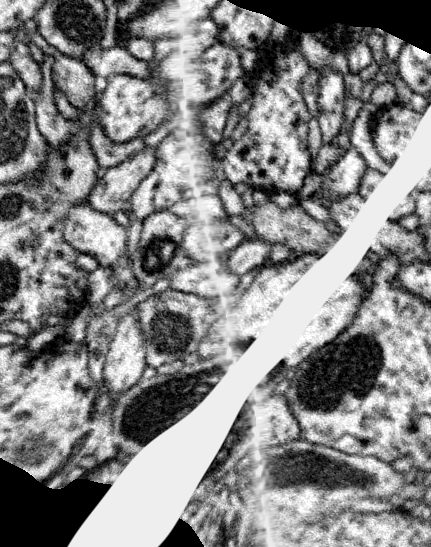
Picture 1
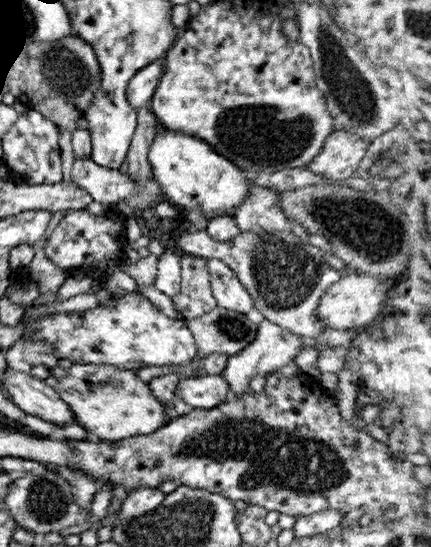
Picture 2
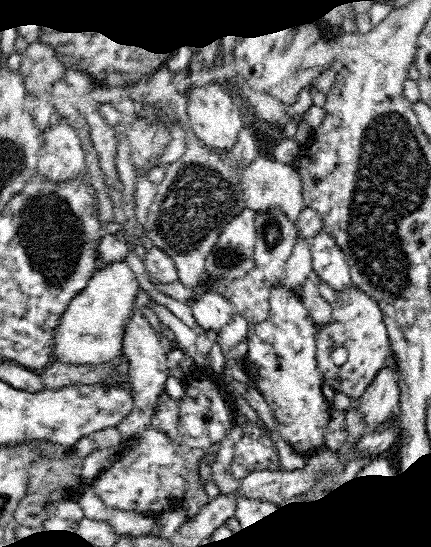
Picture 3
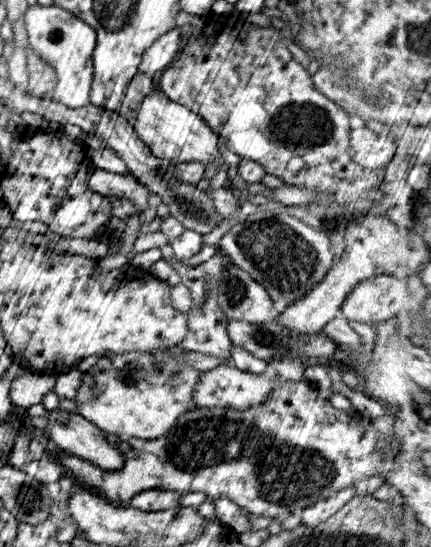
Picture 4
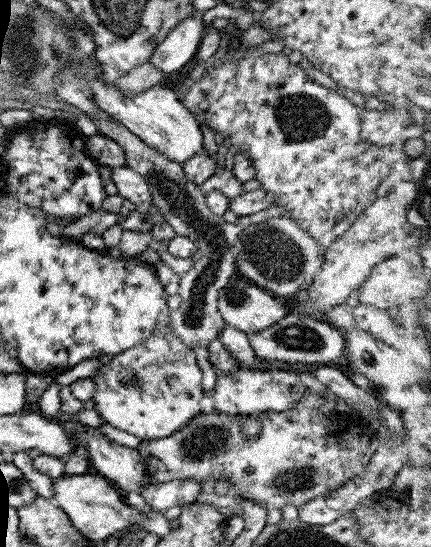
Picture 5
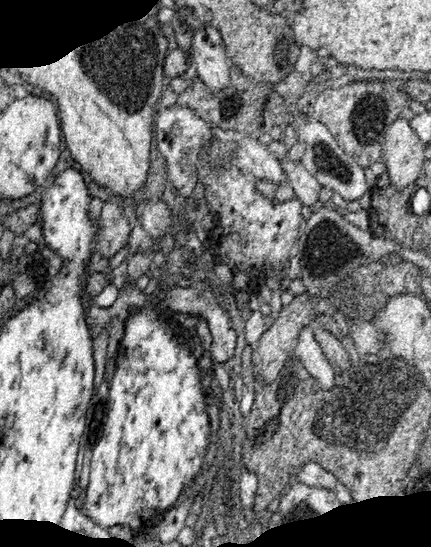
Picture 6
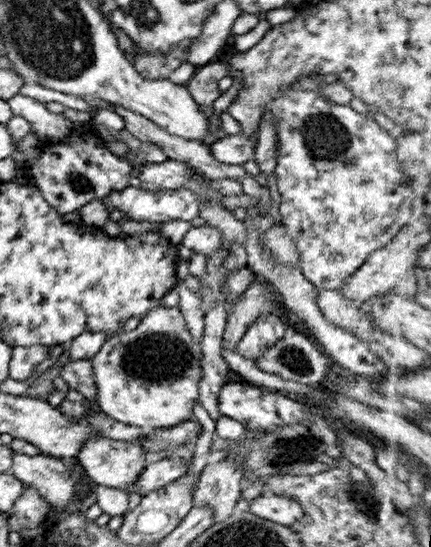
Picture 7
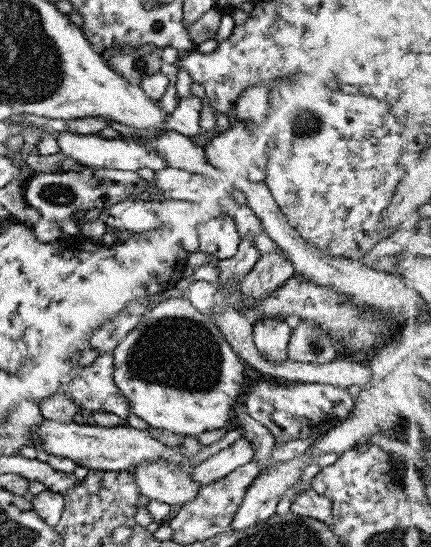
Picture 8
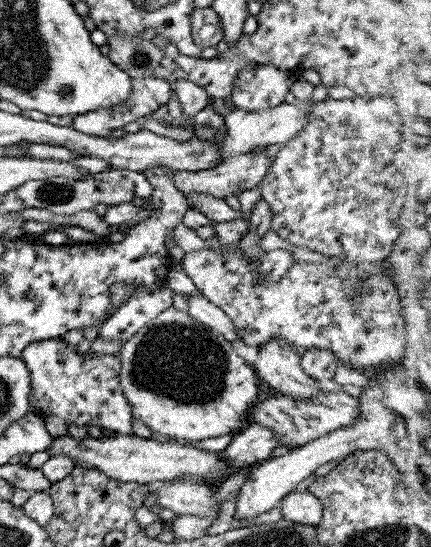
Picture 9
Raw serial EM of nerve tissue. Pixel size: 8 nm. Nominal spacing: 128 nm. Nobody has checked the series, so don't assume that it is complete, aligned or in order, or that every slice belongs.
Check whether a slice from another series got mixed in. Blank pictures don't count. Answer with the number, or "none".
6

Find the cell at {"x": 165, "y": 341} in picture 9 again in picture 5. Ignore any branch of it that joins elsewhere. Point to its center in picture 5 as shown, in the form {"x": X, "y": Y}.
{"x": 149, "y": 392}

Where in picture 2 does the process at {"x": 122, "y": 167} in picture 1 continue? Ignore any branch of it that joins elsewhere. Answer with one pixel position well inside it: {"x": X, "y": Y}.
{"x": 201, "y": 392}

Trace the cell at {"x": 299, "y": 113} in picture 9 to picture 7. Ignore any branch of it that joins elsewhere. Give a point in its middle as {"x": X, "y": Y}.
{"x": 235, "y": 149}

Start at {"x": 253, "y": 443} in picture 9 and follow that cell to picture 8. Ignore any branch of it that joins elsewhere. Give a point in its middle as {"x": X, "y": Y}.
{"x": 222, "y": 463}

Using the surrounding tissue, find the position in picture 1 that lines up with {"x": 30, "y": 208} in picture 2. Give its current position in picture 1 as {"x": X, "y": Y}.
{"x": 341, "y": 106}

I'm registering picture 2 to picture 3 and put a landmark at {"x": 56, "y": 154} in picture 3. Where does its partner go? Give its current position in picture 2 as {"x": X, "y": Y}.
{"x": 362, "y": 137}

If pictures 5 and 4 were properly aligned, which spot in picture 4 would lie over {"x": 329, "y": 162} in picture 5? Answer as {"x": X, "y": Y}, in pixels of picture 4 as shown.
{"x": 333, "y": 168}

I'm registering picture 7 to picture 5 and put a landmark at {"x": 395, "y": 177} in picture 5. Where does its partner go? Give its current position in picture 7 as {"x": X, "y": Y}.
{"x": 411, "y": 223}

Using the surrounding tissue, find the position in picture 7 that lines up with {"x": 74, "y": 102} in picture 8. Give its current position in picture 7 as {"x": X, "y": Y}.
{"x": 95, "y": 85}

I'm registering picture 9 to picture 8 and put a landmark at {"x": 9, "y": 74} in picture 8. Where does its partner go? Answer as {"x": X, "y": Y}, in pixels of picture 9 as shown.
{"x": 10, "y": 69}

